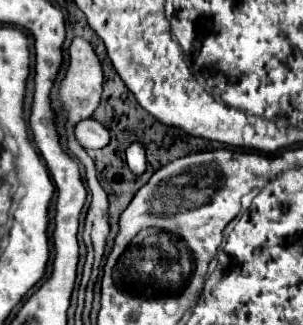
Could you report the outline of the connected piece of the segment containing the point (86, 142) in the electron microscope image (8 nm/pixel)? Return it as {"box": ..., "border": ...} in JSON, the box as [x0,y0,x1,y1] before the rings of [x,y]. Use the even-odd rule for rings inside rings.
{"box":[75,118,109,148],"border":[[[87,118],[75,126],[75,138],[83,148],[103,148],[109,142],[109,132],[97,120]]]}

